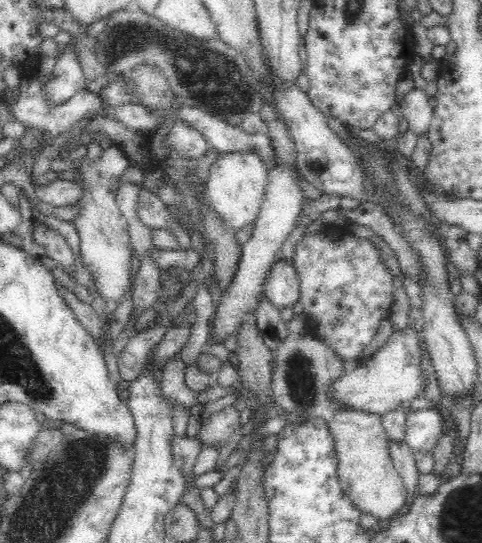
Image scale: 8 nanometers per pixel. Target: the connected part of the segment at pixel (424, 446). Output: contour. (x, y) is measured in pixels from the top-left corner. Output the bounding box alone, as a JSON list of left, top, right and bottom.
[404,409,443,454]

